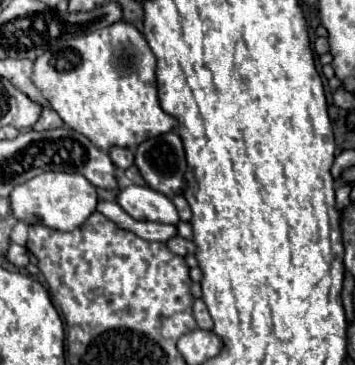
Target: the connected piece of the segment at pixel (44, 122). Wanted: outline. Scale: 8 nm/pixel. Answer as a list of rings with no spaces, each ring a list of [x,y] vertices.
[[[43,108],[43,114],[33,128],[35,130],[51,130],[51,128],[59,128],[59,126],[63,126],[63,120],[59,118],[59,114],[51,108]]]

